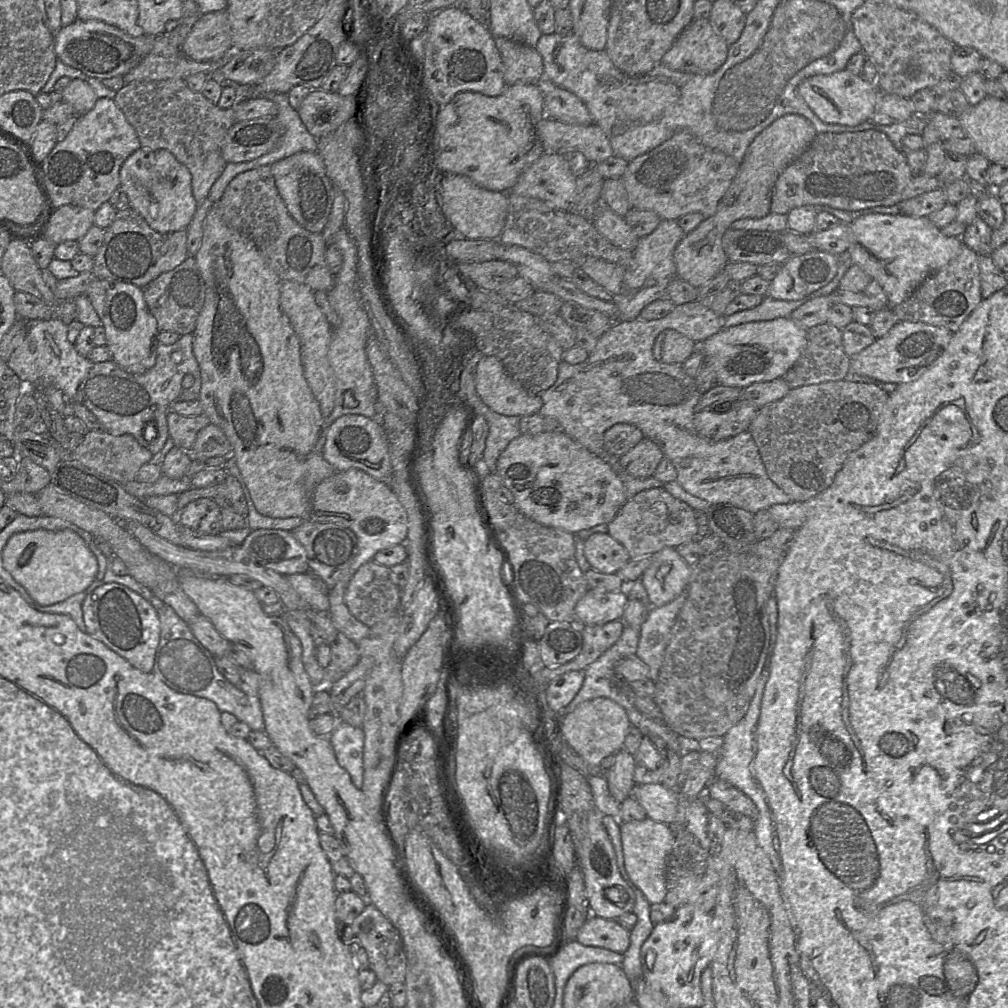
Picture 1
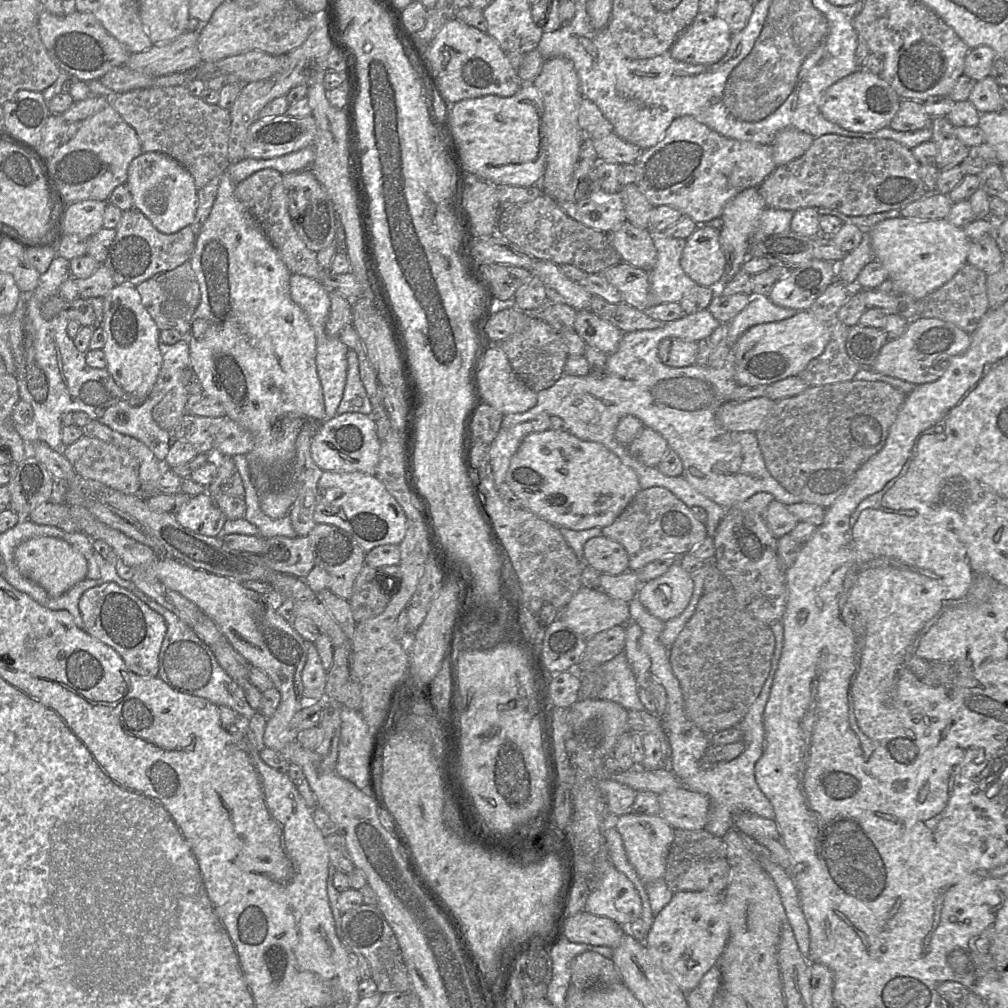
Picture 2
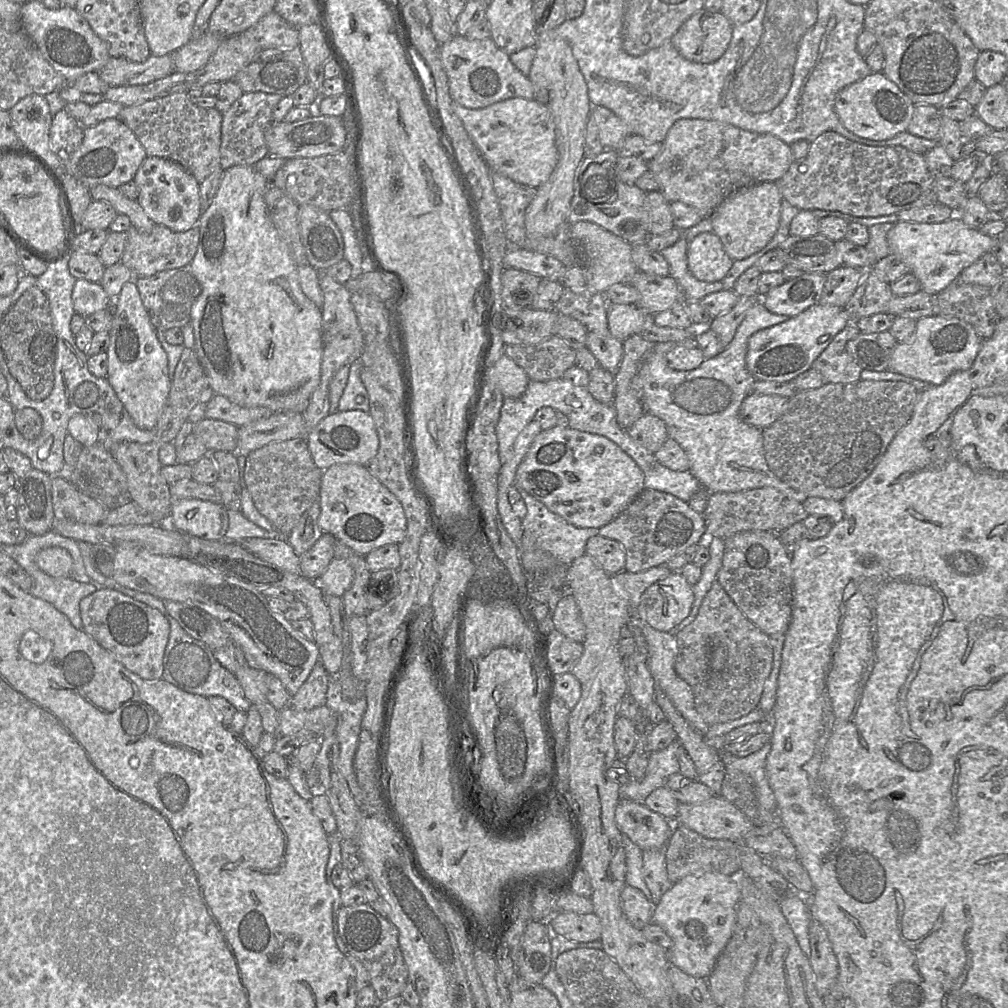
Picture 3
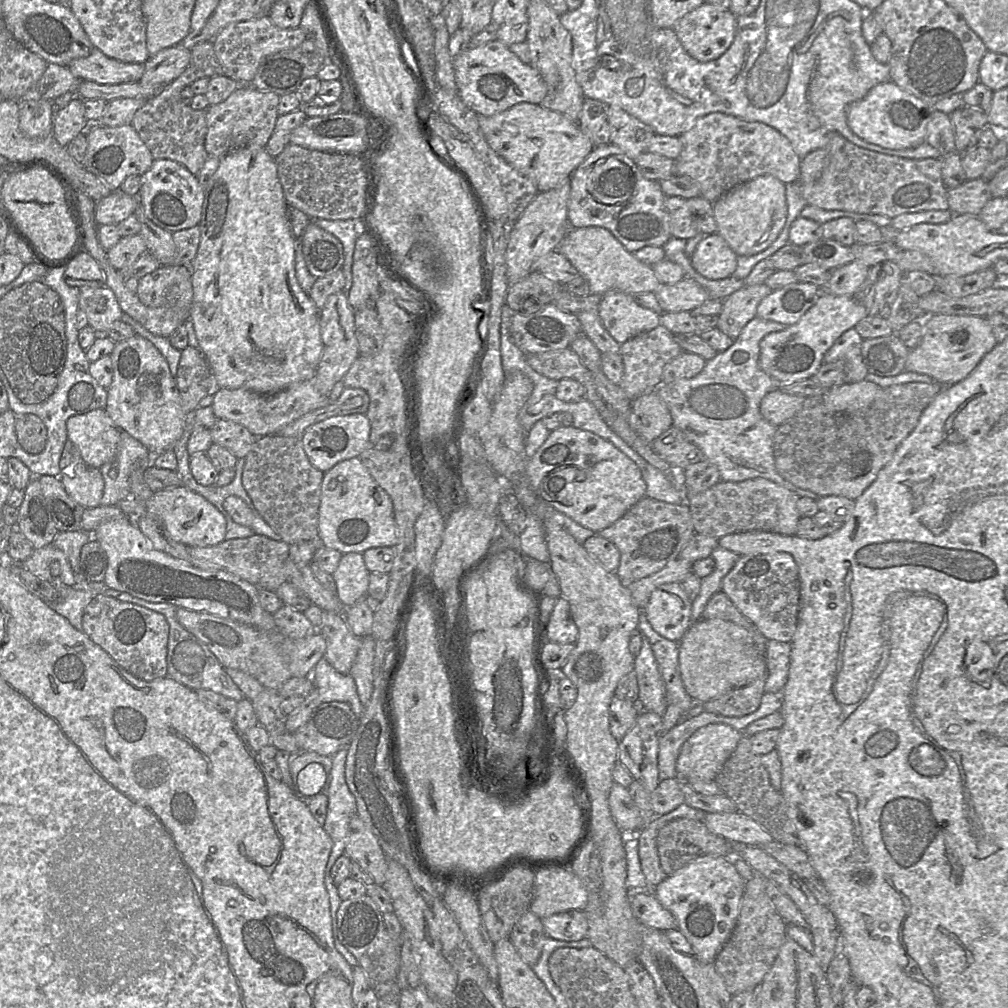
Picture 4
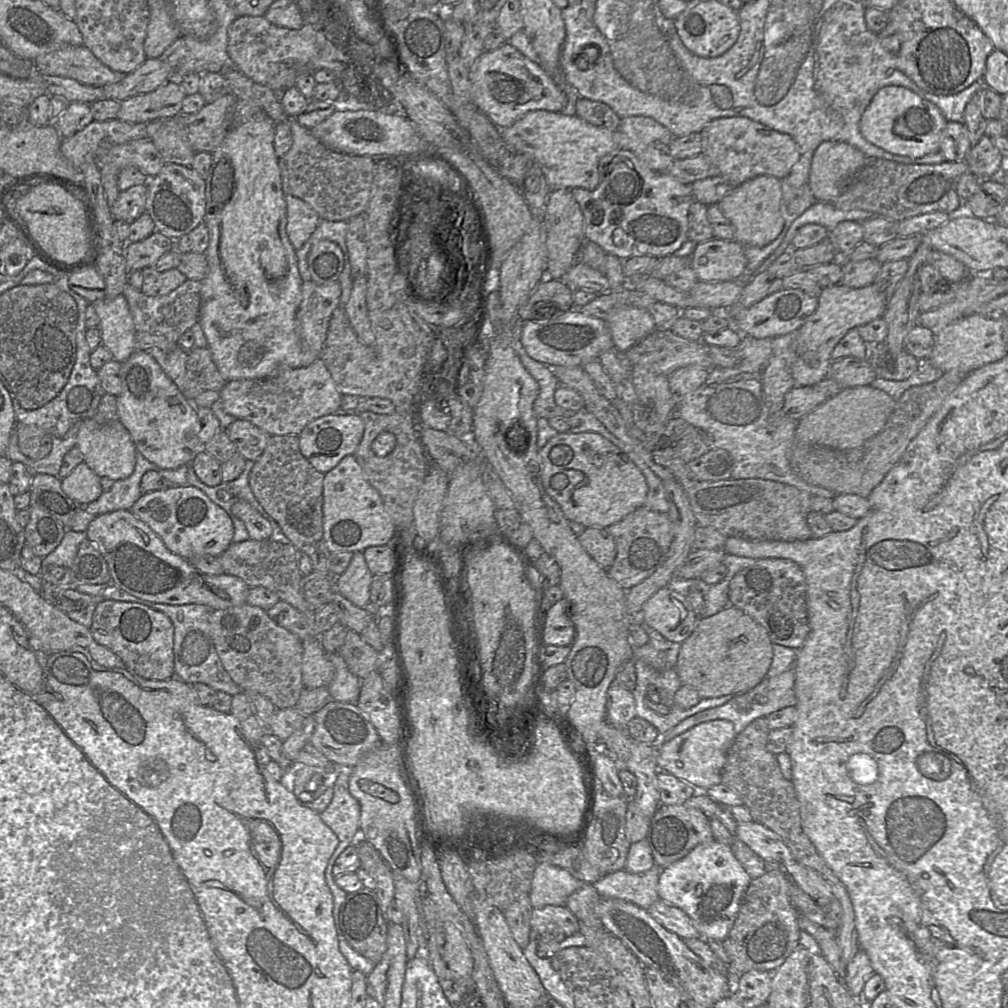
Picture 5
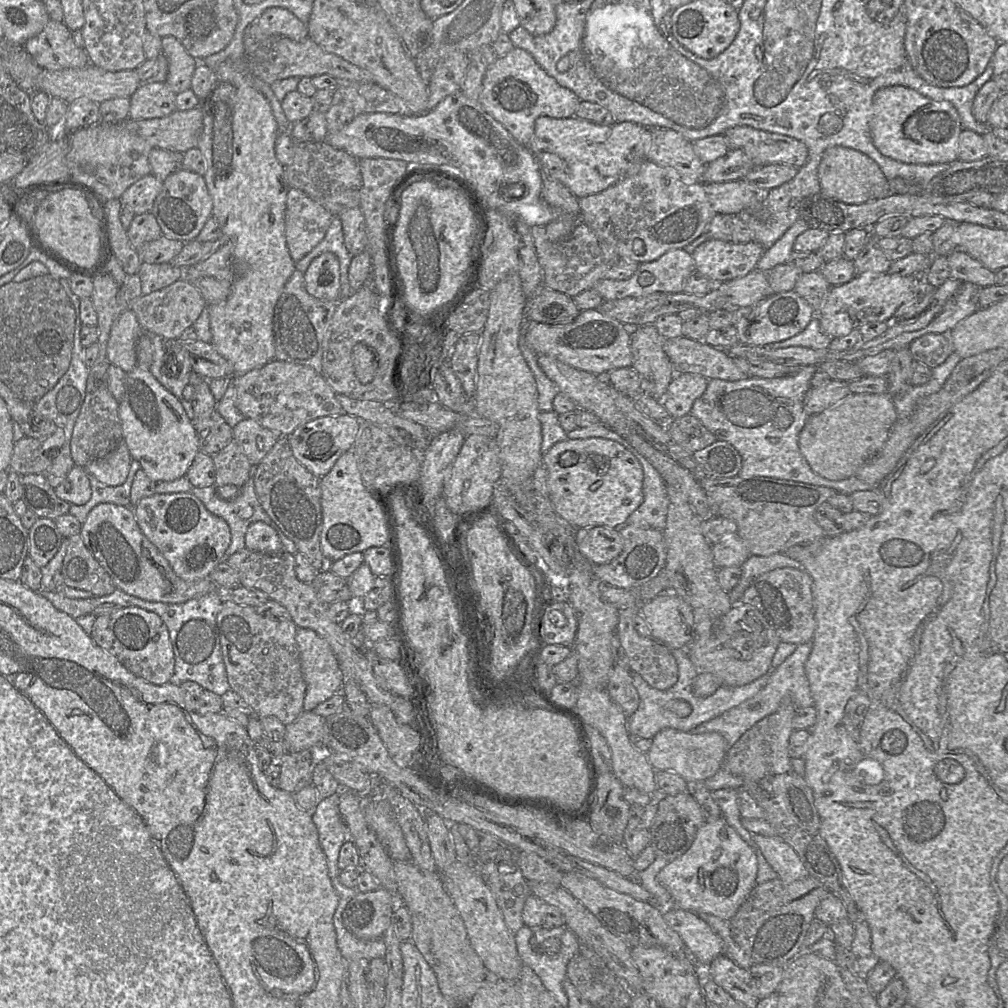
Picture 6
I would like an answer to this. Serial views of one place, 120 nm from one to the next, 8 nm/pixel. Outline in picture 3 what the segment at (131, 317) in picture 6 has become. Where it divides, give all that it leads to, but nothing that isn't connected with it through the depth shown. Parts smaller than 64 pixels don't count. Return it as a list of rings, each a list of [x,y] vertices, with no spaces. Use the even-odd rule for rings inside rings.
[[[76,280],[72,302],[75,313],[82,317],[108,308],[111,299],[99,283]]]

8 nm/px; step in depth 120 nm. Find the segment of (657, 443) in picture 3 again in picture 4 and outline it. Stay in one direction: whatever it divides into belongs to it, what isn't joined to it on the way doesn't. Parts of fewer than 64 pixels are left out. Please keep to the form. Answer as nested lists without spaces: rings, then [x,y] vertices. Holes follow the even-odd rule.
[[[657,391],[643,394],[632,401],[629,424],[648,443],[673,425],[670,412]]]

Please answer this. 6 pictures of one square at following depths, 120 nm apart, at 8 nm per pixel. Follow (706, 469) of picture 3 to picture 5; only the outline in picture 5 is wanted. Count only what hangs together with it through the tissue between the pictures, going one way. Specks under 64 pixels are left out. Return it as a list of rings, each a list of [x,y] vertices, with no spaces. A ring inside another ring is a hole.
[[[794,331],[783,336],[762,339],[742,336],[737,347],[741,353],[740,362],[732,368],[716,366],[711,368],[706,381],[683,398],[676,406],[674,415],[698,429],[710,449],[723,449],[730,454],[733,461],[732,479],[759,478],[771,480],[794,486],[812,496],[833,499],[837,495],[836,493],[803,481],[792,471],[788,460],[798,421],[789,418],[783,407],[785,394],[796,386],[791,367],[794,360],[797,334],[798,332]]]

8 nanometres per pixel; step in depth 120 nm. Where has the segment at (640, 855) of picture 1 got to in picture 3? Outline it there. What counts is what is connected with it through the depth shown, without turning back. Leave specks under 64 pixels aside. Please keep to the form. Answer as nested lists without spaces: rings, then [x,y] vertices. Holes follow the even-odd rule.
[[[620,799],[615,809],[615,821],[619,830],[642,851],[663,847],[666,850],[672,833],[668,820],[644,804],[629,799]]]

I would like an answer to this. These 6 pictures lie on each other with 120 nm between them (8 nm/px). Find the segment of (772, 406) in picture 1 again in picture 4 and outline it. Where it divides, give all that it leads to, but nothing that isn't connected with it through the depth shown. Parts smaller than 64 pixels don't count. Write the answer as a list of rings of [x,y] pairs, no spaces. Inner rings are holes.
[[[910,382],[882,388],[869,407],[855,412],[830,412],[822,397],[805,398],[802,409],[777,426],[773,442],[777,472],[796,487],[809,490],[819,497],[843,496],[856,500],[874,482],[900,443],[914,430],[924,409],[944,387],[937,382]]]

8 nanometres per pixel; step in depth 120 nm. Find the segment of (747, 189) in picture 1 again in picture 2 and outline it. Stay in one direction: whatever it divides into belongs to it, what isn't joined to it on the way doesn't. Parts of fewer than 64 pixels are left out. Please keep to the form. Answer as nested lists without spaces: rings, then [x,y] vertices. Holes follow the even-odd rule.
[[[796,128],[781,130],[771,144],[775,165],[779,167],[801,157],[811,146],[814,138],[811,134]],[[698,226],[686,239],[680,264],[696,285],[718,289],[725,268],[719,230]]]

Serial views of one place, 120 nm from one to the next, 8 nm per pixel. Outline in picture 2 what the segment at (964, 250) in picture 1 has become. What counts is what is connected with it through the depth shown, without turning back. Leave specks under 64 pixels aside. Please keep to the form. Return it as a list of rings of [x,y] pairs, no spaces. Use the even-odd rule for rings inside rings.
[[[966,263],[947,283],[917,300],[916,318],[937,318],[950,322],[970,334],[989,309],[986,292],[986,277],[982,270]]]

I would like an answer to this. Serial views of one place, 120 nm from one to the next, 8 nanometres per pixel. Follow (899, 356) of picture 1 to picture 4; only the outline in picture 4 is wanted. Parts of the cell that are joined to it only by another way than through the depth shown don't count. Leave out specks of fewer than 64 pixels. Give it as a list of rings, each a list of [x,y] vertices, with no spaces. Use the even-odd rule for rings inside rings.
[[[928,315],[920,344],[909,351],[905,371],[925,374],[943,386],[965,379],[997,344],[986,318],[967,315]]]

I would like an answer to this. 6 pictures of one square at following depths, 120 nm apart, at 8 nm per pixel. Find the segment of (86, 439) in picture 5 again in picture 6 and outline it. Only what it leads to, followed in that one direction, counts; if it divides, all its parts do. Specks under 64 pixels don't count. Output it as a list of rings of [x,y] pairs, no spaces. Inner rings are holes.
[[[122,440],[107,456],[90,462],[84,468],[87,474],[93,475],[101,483],[119,486],[127,478],[131,460],[125,441]]]

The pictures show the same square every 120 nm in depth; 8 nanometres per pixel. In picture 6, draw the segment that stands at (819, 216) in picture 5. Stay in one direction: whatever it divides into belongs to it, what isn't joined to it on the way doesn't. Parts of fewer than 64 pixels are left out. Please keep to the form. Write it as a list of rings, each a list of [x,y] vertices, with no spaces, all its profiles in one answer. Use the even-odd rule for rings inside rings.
[[[797,219],[785,233],[760,257],[756,269],[767,272],[778,264],[786,263],[793,251],[794,242],[799,234],[810,226],[801,219]]]

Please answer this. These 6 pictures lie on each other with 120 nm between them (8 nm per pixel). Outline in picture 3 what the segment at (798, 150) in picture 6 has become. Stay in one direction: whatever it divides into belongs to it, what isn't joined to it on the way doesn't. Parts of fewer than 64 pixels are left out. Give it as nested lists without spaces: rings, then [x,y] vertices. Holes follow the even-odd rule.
[[[677,120],[661,145],[659,153],[648,161],[648,171],[656,179],[659,191],[670,203],[680,201],[693,207],[702,218],[710,218],[718,205],[735,191],[752,184],[780,179],[794,161],[790,146],[779,138],[713,120]]]

